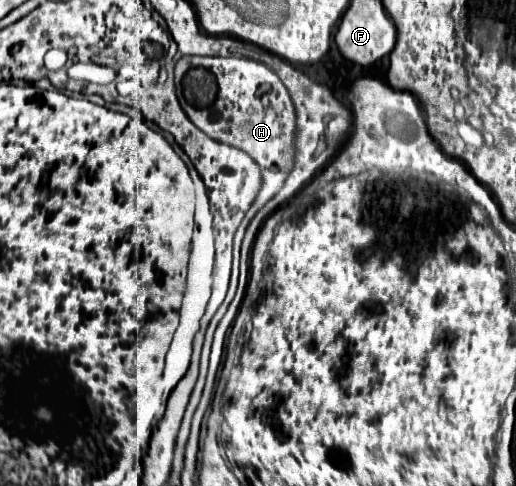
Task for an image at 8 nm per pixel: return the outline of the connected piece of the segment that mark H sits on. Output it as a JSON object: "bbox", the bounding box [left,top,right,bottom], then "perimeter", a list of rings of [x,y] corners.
{"bbox":[176,56,296,244],"perimeter":[[[184,56],[176,70],[182,72],[180,76],[186,76],[192,68],[204,68],[210,70],[216,76],[218,82],[218,96],[212,106],[208,108],[194,108],[186,104],[184,96],[180,96],[182,108],[186,116],[202,130],[206,136],[220,140],[228,146],[244,150],[252,160],[258,164],[262,172],[262,188],[250,206],[248,214],[244,216],[234,242],[238,244],[244,236],[246,226],[254,218],[254,214],[282,188],[284,180],[288,178],[292,170],[292,156],[294,156],[294,138],[296,138],[296,114],[294,104],[288,96],[286,86],[280,82],[280,78],[268,70],[262,62],[248,60],[248,58],[202,58],[202,56]]]}

